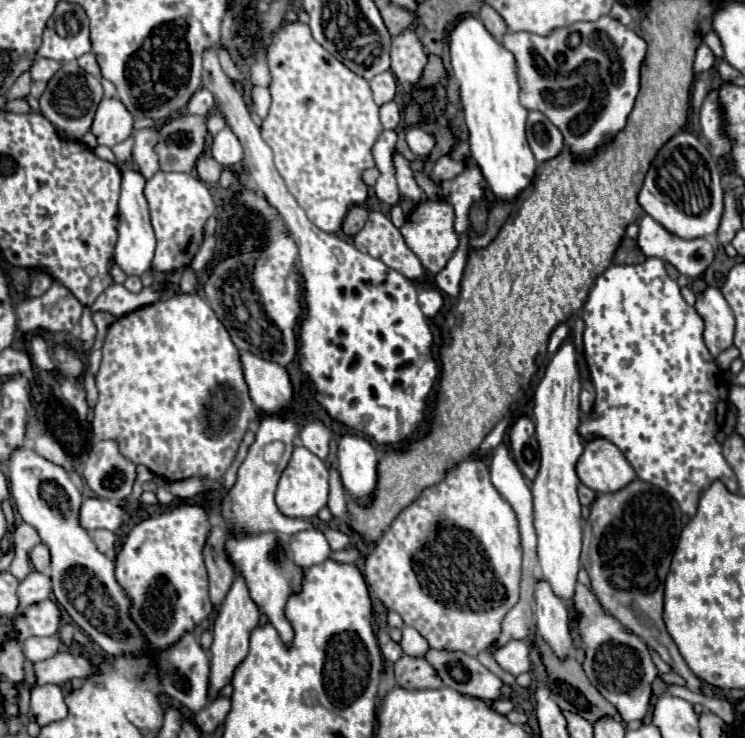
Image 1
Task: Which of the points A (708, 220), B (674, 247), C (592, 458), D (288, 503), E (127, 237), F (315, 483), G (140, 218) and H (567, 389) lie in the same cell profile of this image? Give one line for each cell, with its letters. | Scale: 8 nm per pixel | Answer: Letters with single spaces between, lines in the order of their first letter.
A
B
C
D F
E G
H

